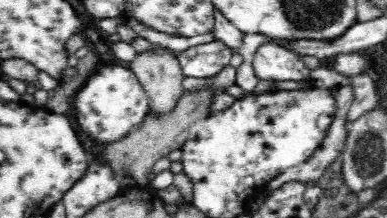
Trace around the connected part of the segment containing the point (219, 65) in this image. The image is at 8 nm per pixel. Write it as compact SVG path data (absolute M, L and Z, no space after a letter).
M219 39L189 47L178 55L182 74L193 78L215 75L229 63L233 53L235 50Z

